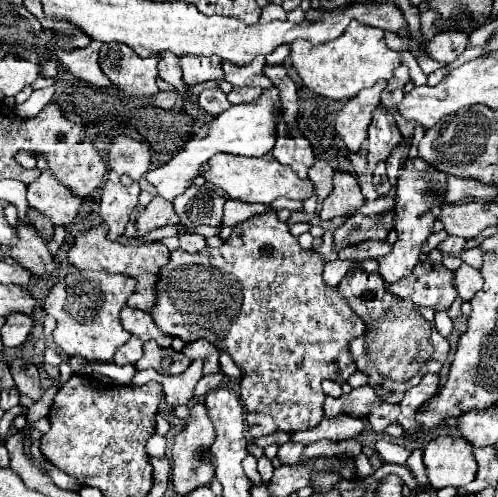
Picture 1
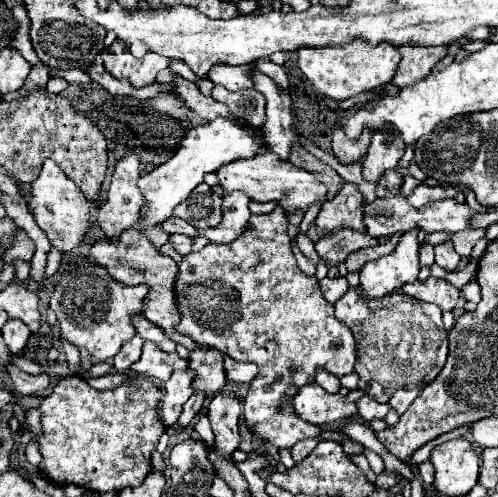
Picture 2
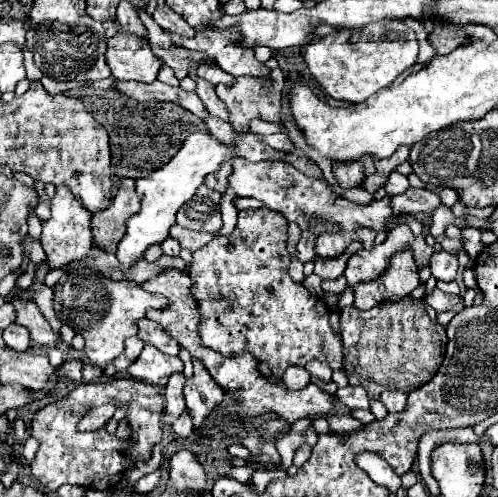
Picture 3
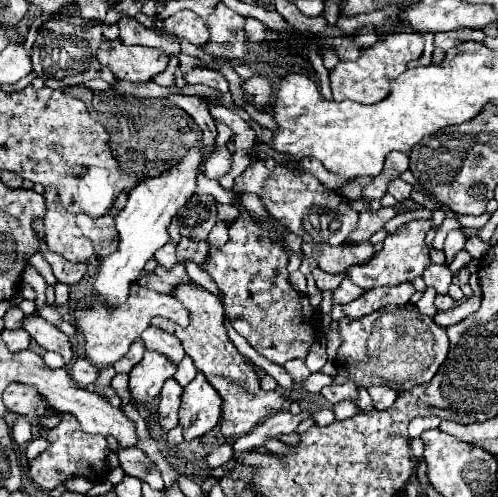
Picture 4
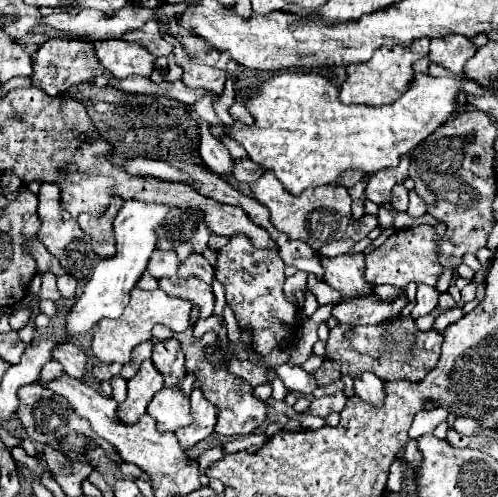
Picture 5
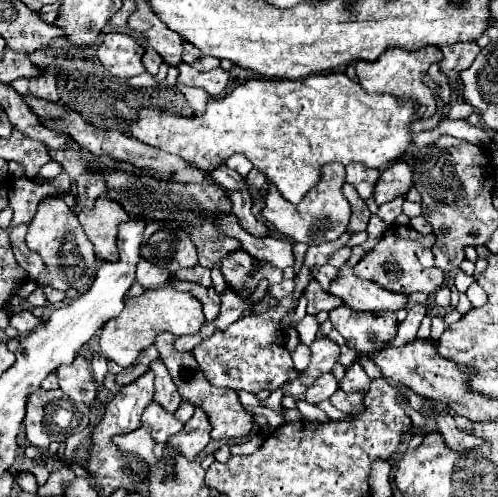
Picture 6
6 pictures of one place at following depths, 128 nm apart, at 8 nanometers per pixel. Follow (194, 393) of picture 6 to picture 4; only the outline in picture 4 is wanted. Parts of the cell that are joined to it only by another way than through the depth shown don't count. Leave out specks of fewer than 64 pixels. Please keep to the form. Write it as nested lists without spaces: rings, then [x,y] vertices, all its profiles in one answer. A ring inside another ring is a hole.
[[[182,282],[172,292],[174,298],[178,298],[182,304],[186,304],[186,310],[190,312],[190,324],[186,328],[180,328],[180,324],[164,318],[154,318],[152,326],[160,326],[168,332],[172,332],[184,346],[186,354],[194,360],[194,366],[206,376],[206,380],[214,386],[214,390],[222,398],[222,434],[224,436],[244,436],[248,434],[258,422],[262,422],[266,416],[272,416],[286,408],[290,402],[280,390],[264,390],[260,386],[260,376],[256,372],[256,366],[248,362],[236,346],[230,342],[224,326],[224,308],[216,294],[208,292],[200,284],[194,282]]]

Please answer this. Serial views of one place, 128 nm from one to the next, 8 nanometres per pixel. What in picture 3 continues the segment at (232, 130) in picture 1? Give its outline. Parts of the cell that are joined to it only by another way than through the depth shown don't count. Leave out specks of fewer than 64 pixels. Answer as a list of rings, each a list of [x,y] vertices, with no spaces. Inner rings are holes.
[[[192,132],[180,146],[178,154],[168,164],[154,170],[146,178],[138,178],[136,192],[142,200],[142,208],[138,214],[128,218],[128,224],[126,224],[128,230],[118,244],[116,256],[122,262],[122,266],[124,268],[132,266],[150,244],[164,242],[168,238],[168,230],[172,228],[176,220],[176,212],[180,210],[184,202],[188,202],[194,196],[198,186],[204,182],[206,174],[216,172],[224,160],[234,160],[236,154],[238,154],[238,148],[234,144],[224,144],[222,140],[206,132]]]

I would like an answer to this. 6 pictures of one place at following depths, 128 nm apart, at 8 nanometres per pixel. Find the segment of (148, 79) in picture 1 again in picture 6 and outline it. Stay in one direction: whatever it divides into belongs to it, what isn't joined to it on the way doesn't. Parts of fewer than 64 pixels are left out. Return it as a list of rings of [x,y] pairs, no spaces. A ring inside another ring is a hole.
[[[110,32],[102,36],[102,44],[96,50],[102,66],[116,78],[132,78],[144,72],[142,64],[144,46],[132,36],[122,32]]]

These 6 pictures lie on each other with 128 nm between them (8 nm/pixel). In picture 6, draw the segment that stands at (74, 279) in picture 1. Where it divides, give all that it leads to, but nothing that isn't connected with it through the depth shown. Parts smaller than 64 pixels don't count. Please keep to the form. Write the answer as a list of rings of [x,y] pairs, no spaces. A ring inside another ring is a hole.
[[[170,286],[146,290],[138,298],[128,298],[122,314],[118,318],[108,320],[100,334],[100,354],[108,360],[114,360],[120,366],[130,366],[138,352],[152,346],[154,338],[160,332],[172,332],[176,336],[194,334],[204,324],[202,304],[188,292],[178,292]]]

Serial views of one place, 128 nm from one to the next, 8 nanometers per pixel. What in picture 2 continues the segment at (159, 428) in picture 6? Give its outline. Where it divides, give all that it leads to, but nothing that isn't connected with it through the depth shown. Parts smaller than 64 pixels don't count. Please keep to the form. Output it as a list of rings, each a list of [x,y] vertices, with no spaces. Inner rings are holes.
[[[192,370],[172,372],[164,382],[164,400],[162,400],[162,422],[172,426],[178,422],[184,402],[192,396]]]

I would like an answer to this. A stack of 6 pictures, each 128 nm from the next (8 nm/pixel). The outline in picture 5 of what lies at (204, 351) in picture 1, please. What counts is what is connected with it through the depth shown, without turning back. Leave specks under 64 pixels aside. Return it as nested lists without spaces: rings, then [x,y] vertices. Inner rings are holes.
[[[198,384],[190,394],[190,414],[194,424],[190,424],[188,428],[180,428],[176,432],[176,438],[182,448],[190,448],[214,432],[216,406],[204,398],[202,388]]]

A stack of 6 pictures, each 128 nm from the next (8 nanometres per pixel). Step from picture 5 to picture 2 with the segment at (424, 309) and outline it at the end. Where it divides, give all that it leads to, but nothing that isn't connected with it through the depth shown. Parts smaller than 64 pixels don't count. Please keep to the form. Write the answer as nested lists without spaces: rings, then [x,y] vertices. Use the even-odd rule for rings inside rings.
[[[446,240],[446,242],[438,244],[438,246],[434,248],[434,252],[436,252],[436,262],[438,262],[442,268],[446,268],[446,270],[450,270],[450,272],[454,272],[454,270],[458,268],[458,264],[460,264],[460,254],[454,250],[452,240]]]

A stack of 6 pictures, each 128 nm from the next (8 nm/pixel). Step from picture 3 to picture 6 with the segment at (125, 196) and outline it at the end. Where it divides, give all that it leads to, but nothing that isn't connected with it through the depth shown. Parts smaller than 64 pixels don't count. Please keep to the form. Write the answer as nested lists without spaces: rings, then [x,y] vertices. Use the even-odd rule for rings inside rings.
[[[99,197],[94,208],[86,208],[78,214],[78,220],[94,244],[94,252],[98,258],[106,262],[116,262],[118,246],[116,246],[116,226],[118,222],[128,220],[128,212],[114,200]]]

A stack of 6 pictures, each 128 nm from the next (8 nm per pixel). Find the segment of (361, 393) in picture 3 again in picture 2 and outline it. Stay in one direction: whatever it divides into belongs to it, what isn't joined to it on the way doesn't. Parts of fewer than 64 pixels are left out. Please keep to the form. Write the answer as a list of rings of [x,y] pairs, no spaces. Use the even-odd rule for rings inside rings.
[[[364,396],[364,398],[358,400],[358,414],[362,416],[362,420],[366,424],[372,422],[374,418],[384,418],[388,410],[390,410],[388,404],[380,404],[374,398],[370,398],[370,396]]]

